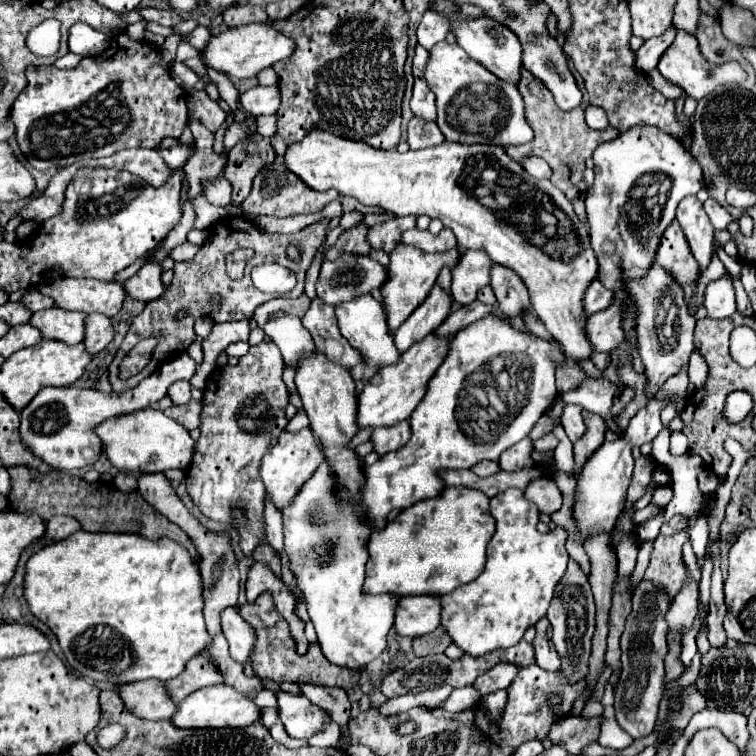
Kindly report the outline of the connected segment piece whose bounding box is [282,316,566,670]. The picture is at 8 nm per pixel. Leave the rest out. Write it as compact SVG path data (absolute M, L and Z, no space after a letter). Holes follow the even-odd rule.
M484 316L482 320L478 320L478 322L462 328L462 330L452 338L448 356L444 358L442 366L436 370L434 378L432 378L430 384L428 384L428 394L424 396L424 400L416 406L416 410L414 410L412 416L410 416L410 426L412 426L412 438L410 438L410 442L408 442L404 448L396 450L396 452L388 452L388 454L386 454L384 458L380 458L376 464L364 468L364 472L366 472L364 478L366 478L366 480L364 480L364 484L362 484L362 488L360 488L358 508L352 504L352 500L350 500L348 496L346 496L346 500L342 500L342 496L344 496L342 492L332 492L336 480L334 480L332 470L330 470L330 466L328 466L326 462L322 462L322 464L318 466L318 470L312 474L312 478L310 478L306 484L302 484L298 496L294 496L294 500L288 504L288 508L282 508L284 550L286 550L288 560L290 560L290 570L292 570L294 578L296 578L298 588L302 590L302 594L304 594L304 598L306 598L308 614L310 614L310 620L312 620L312 624L314 624L314 628L316 628L316 634L318 634L318 640L320 640L320 648L322 648L324 656L326 656L332 664L346 666L346 668L354 668L354 670L362 668L364 664L368 664L370 660L374 660L374 658L386 648L386 636L388 636L388 632L390 632L390 628L392 628L392 624L394 624L394 608L398 606L400 596L386 596L386 594L370 596L370 594L362 592L364 566L366 566L366 544L368 544L370 532L382 530L382 528L386 526L386 514L388 514L390 510L394 510L394 508L408 508L410 504L414 504L414 502L418 502L418 500L422 500L422 498L434 498L434 496L438 496L438 494L440 494L440 492L438 492L438 478L440 478L440 472L442 472L442 470L448 470L448 468L452 468L452 470L462 470L462 468L472 468L474 464L478 464L478 462L482 462L482 460L498 460L500 454L502 454L506 448L510 448L512 444L520 442L522 438L526 438L528 432L532 430L532 426L538 422L538 418L554 404L554 400L559 396L556 387L556 368L562 366L564 362L566 362L566 358L564 358L562 346L560 346L556 340L544 340L544 338L538 338L536 334L532 334L532 332L520 332L520 330L516 330L516 328L510 324L508 318ZM500 356L504 356L504 368L496 374L496 372L492 370L492 362L494 362L496 358L500 358Z

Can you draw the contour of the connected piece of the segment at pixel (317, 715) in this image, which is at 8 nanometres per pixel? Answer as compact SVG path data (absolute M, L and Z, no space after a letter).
M288 692L278 694L280 720L286 726L286 732L294 738L312 738L318 734L326 722L330 722L330 714L324 708L312 704L306 696L294 696Z

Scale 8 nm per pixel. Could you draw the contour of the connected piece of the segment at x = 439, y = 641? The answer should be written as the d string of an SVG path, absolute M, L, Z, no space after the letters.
M440 626L434 632L426 636L414 638L414 654L416 656L428 656L428 654L438 654L444 652L450 646L450 636L446 636L446 630Z

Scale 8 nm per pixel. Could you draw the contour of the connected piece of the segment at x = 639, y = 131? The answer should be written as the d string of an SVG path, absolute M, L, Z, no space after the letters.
M638 126L630 128L622 134L618 134L614 140L604 142L594 152L594 184L590 186L590 192L586 196L586 214L588 214L588 226L590 226L590 244L598 258L598 278L602 284L610 290L614 290L614 296L630 306L630 300L626 300L626 292L622 292L622 278L640 278L642 272L654 264L654 254L658 240L666 226L674 220L674 212L682 198L698 194L698 190L704 188L702 180L702 168L694 160L690 152L684 150L680 140L674 140L674 136L660 132L658 128L650 126Z

